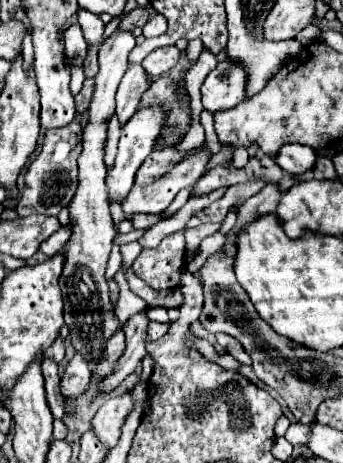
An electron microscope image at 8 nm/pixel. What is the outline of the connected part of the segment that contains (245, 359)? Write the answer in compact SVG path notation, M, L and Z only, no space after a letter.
M216 334L216 338L218 338L218 344L220 344L228 354L232 354L240 364L252 364L250 356L244 352L244 348L240 346L240 342L238 342L236 338L226 336L226 334Z

